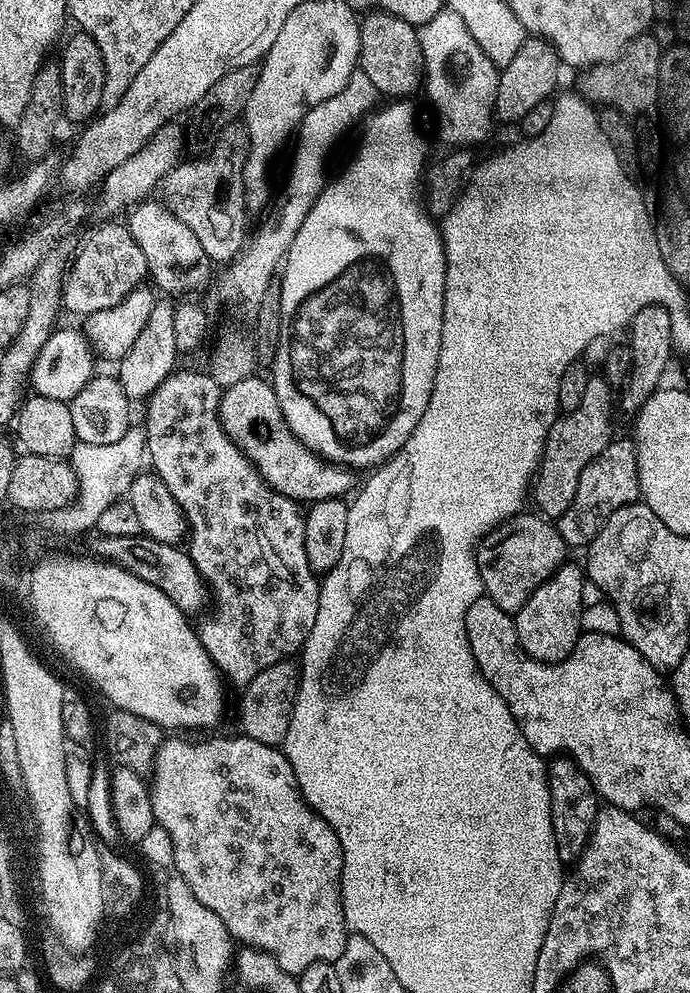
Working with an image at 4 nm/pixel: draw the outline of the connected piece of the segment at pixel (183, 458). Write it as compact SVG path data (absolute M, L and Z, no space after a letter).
M173 370L165 379L157 385L150 396L147 397L148 413L144 416L142 427L146 441L146 456L154 467L155 475L166 482L166 490L174 494L178 506L184 511L186 528L190 535L186 540L186 551L192 557L194 566L202 574L202 578L210 585L211 595L214 597L214 604L220 607L220 613L213 620L208 620L204 625L199 625L198 631L202 646L210 654L210 658L216 663L217 668L229 681L233 680L237 686L243 686L252 681L255 676L262 674L266 666L274 666L274 662L295 657L303 649L310 630L314 630L314 618L318 618L318 598L320 597L321 581L317 573L312 571L306 558L306 546L304 545L304 512L301 505L295 500L278 494L269 484L261 479L256 469L248 459L238 450L234 441L224 433L220 425L220 398L222 388L216 384L207 371L202 372L180 372Z

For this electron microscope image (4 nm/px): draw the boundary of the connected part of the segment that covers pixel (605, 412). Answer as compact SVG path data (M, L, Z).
M600 374L589 375L586 391L574 410L557 416L554 426L550 426L544 453L540 459L539 469L534 477L534 500L541 513L548 518L559 518L574 502L574 494L578 490L578 478L582 478L582 470L606 446L612 443L612 392L613 385Z

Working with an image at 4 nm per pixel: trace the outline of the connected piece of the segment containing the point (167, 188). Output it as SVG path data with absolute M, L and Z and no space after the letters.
M243 123L226 126L207 151L197 156L200 156L197 160L185 159L166 173L162 181L162 203L174 218L178 218L178 222L186 222L186 226L190 226L194 238L202 242L202 250L206 250L212 262L231 262L246 244L242 214L248 132Z

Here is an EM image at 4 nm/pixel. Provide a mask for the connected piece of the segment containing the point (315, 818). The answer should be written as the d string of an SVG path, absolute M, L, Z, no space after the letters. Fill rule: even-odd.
M176 734L173 740L165 739L156 751L150 771L150 793L152 809L156 823L170 834L174 841L174 872L179 879L194 890L194 898L202 902L202 906L210 906L218 918L228 927L228 933L233 941L241 945L257 948L259 952L268 952L279 962L282 970L286 970L294 977L299 977L314 962L327 960L335 962L346 950L346 942L350 935L344 923L344 907L340 893L340 880L344 876L344 848L338 842L338 834L322 817L315 812L300 794L300 787L294 778L294 770L290 762L284 757L279 747L263 744L254 738L243 734L236 736L216 736L213 740L183 740L183 735Z

